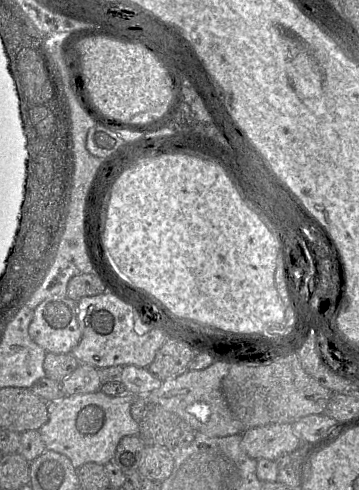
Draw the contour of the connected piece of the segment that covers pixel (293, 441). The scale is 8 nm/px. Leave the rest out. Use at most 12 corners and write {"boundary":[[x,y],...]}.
{"boundary":[[293,424],[244,430],[241,448],[275,461],[301,443]]}

